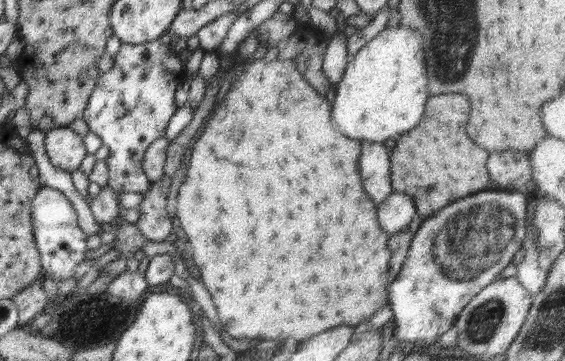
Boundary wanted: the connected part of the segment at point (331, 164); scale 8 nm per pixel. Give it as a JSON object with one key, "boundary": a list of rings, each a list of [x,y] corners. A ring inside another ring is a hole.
{"boundary":[[[239,58],[237,62],[232,62],[230,75],[232,87],[226,85],[212,114],[206,119],[206,123],[190,147],[188,169],[176,197],[175,220],[176,229],[185,239],[188,237],[192,245],[193,261],[196,261],[200,269],[200,277],[204,279],[204,285],[216,303],[219,321],[222,321],[224,331],[236,339],[257,338],[284,342],[288,337],[292,337],[301,343],[302,339],[308,339],[338,325],[354,327],[358,323],[369,321],[374,311],[378,311],[382,305],[389,305],[386,287],[393,279],[388,277],[391,253],[386,241],[390,237],[378,227],[376,205],[364,193],[362,179],[358,173],[361,141],[348,139],[334,129],[333,121],[330,121],[330,103],[304,80],[292,60],[268,61],[263,58],[247,62]]]}

